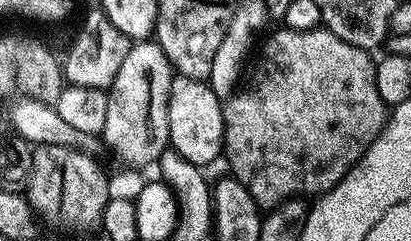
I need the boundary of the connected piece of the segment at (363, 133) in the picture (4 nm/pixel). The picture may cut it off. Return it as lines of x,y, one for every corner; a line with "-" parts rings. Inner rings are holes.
280,29
280,31
273,32
264,41
259,56
254,56
253,65
255,61
255,68
250,68
242,86
234,94
228,96
223,103
223,155
225,160
227,159
228,165
231,166
230,174
237,181
241,181
241,185
245,185
245,189
249,189
249,193
254,197
258,207
270,209
286,199
306,196
306,191
311,194
311,197
318,197
323,192
330,191
331,188
342,181
343,176
350,171
352,165
369,149
369,145
373,145
375,138
383,131
383,125
386,123
389,114
389,107
388,104
381,101
381,93
377,93
376,60
371,58
372,56
368,52
349,45
349,41
337,37
333,32
326,29
313,31

